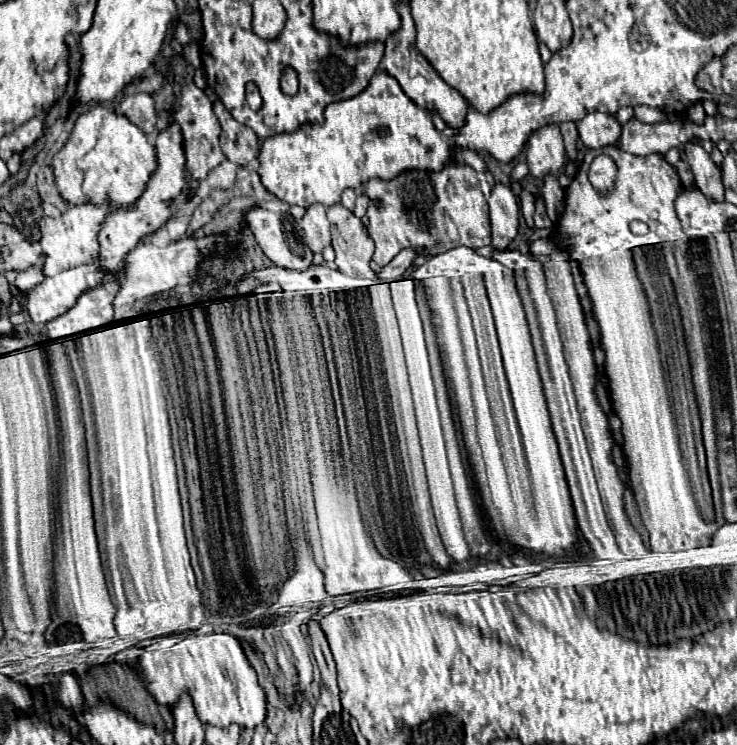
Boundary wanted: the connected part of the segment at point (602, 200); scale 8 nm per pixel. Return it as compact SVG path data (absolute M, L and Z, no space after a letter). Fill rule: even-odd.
M616 145L602 147L600 151L590 149L574 175L572 185L566 189L566 209L554 227L552 237L558 245L570 249L570 259L580 261L586 287L594 303L594 313L602 333L602 347L606 351L606 375L610 379L610 397L614 401L612 409L622 421L622 451L624 455L628 453L630 481L638 481L638 475L642 475L644 501L640 503L640 515L650 533L652 551L682 551L710 545L712 535L718 529L716 521L706 523L702 519L690 489L688 471L680 457L678 431L670 409L666 381L662 375L658 339L652 329L650 307L632 257L634 247L686 239L678 235L682 233L682 225L674 213L674 199L680 191L680 177L662 155L652 153L638 157L620 151ZM596 153L610 155L618 165L616 189L612 193L598 193L586 177L588 165ZM634 219L646 221L650 233L642 237L634 235L628 227Z

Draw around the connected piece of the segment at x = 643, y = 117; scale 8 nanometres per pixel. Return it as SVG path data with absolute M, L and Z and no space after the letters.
M646 105L638 106L638 109L636 109L636 117L638 117L640 121L648 124L662 123L668 120L664 112Z

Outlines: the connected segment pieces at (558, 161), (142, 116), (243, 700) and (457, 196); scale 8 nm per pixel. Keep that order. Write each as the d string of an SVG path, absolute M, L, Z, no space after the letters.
M546 125L532 133L532 137L528 139L526 161L530 175L534 177L544 177L550 173L556 175L564 167L568 159L558 125Z
M138 93L138 95L126 95L120 103L120 111L138 125L144 133L156 131L156 111L154 111L154 99L152 95Z
M210 633L200 637L188 635L170 649L142 653L138 657L138 667L158 705L174 707L178 697L188 693L202 723L216 727L236 723L246 729L254 729L266 719L266 695L242 651L240 641L226 633Z
M450 165L448 171L404 171L390 181L370 179L366 195L370 199L368 211L362 217L376 243L374 263L388 265L402 249L424 249L424 255L438 255L452 247L466 245L472 249L490 245L490 217L488 197L494 187L492 175L478 173L462 165Z

